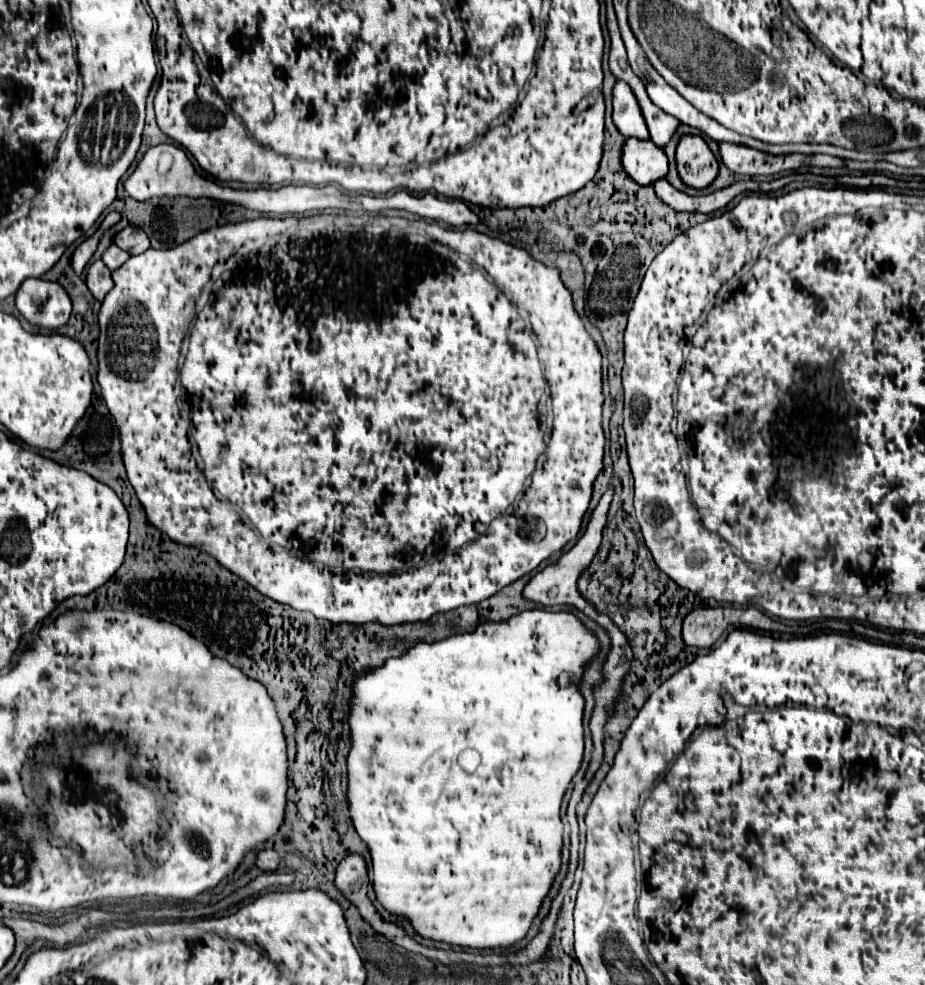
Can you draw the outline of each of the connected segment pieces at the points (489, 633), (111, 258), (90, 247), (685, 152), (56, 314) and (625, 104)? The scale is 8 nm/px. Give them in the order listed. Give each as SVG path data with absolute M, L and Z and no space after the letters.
M527 610L507 622L483 622L471 634L457 634L441 642L419 642L401 658L387 660L381 668L369 670L353 684L353 708L349 716L351 752L349 768L349 814L361 840L369 846L373 866L373 888L377 900L393 914L407 916L423 938L469 948L505 948L525 938L533 918L537 916L543 898L561 866L561 836L563 824L559 806L567 784L583 758L583 696L577 686L561 688L559 676L569 672L579 680L583 666L599 652L597 640L583 624L567 612Z
M111 244L103 254L103 262L109 270L117 270L121 264L125 264L127 258L129 258L129 254L125 250L121 250L119 246L115 246L115 244Z
M97 230L91 238L87 238L87 240L83 240L77 248L75 248L75 252L73 252L73 260L71 260L71 264L73 264L73 270L77 272L77 274L81 274L83 272L83 268L87 266L87 262L91 260L91 256L93 256L93 252L95 252L95 248L97 248L97 244L99 244L99 238L101 238L101 230Z
M683 134L677 142L675 150L675 162L677 162L677 174L683 180L683 184L691 188L707 188L719 170L717 158L705 144L701 136L689 136Z
M27 278L17 290L17 310L31 324L55 330L69 320L71 300L57 282Z
M617 82L613 88L613 124L627 138L649 138L645 120L641 118L641 108L625 82Z

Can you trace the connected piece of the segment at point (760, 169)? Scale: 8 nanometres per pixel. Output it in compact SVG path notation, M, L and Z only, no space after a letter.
M727 142L719 144L719 154L723 164L735 174L773 176L777 172L793 170L793 156L771 156L753 148L743 148Z

